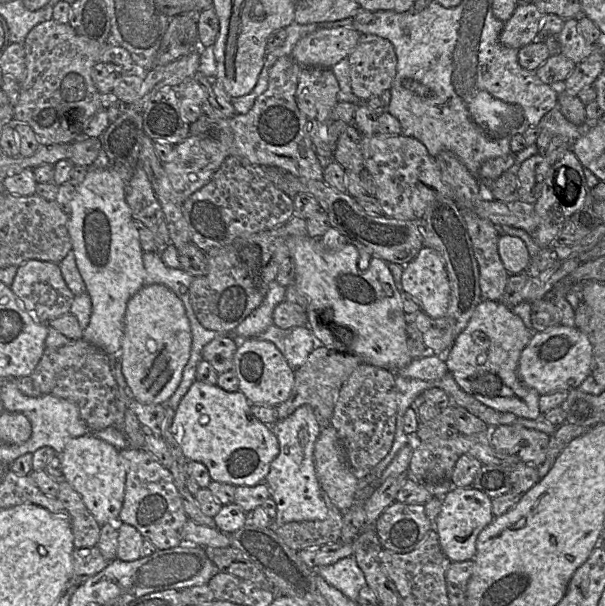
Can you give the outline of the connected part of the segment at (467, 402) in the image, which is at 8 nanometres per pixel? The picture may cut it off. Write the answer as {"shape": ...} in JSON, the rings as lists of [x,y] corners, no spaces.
{"shape":[[[426,354],[423,357],[413,359],[405,368],[395,372],[395,381],[398,391],[398,408],[397,408],[397,416],[396,416],[396,430],[393,444],[386,454],[386,456],[375,465],[370,473],[373,473],[376,478],[381,477],[382,472],[394,458],[396,453],[399,451],[401,447],[409,443],[409,439],[407,434],[403,428],[403,416],[406,410],[412,405],[412,403],[418,398],[425,390],[430,388],[441,388],[446,391],[446,393],[451,398],[452,404],[461,406],[467,409],[470,413],[480,418],[484,421],[490,428],[494,428],[499,425],[510,425],[510,424],[518,424],[524,426],[526,428],[535,429],[541,432],[544,432],[548,435],[551,435],[557,429],[557,426],[547,422],[542,417],[539,419],[527,419],[523,417],[518,417],[513,413],[508,412],[499,412],[493,408],[490,408],[480,401],[478,401],[474,396],[465,392],[456,382],[452,373],[448,369],[448,366],[445,361],[444,355],[436,355],[436,354]]]}

